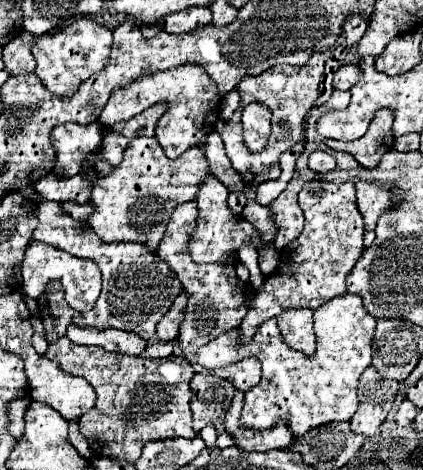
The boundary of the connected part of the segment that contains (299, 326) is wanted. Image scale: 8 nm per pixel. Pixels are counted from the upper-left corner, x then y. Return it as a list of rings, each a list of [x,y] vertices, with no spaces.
[[[289,309],[277,315],[279,331],[283,341],[305,355],[313,355],[315,351],[315,335],[313,335],[313,311],[311,309]]]

